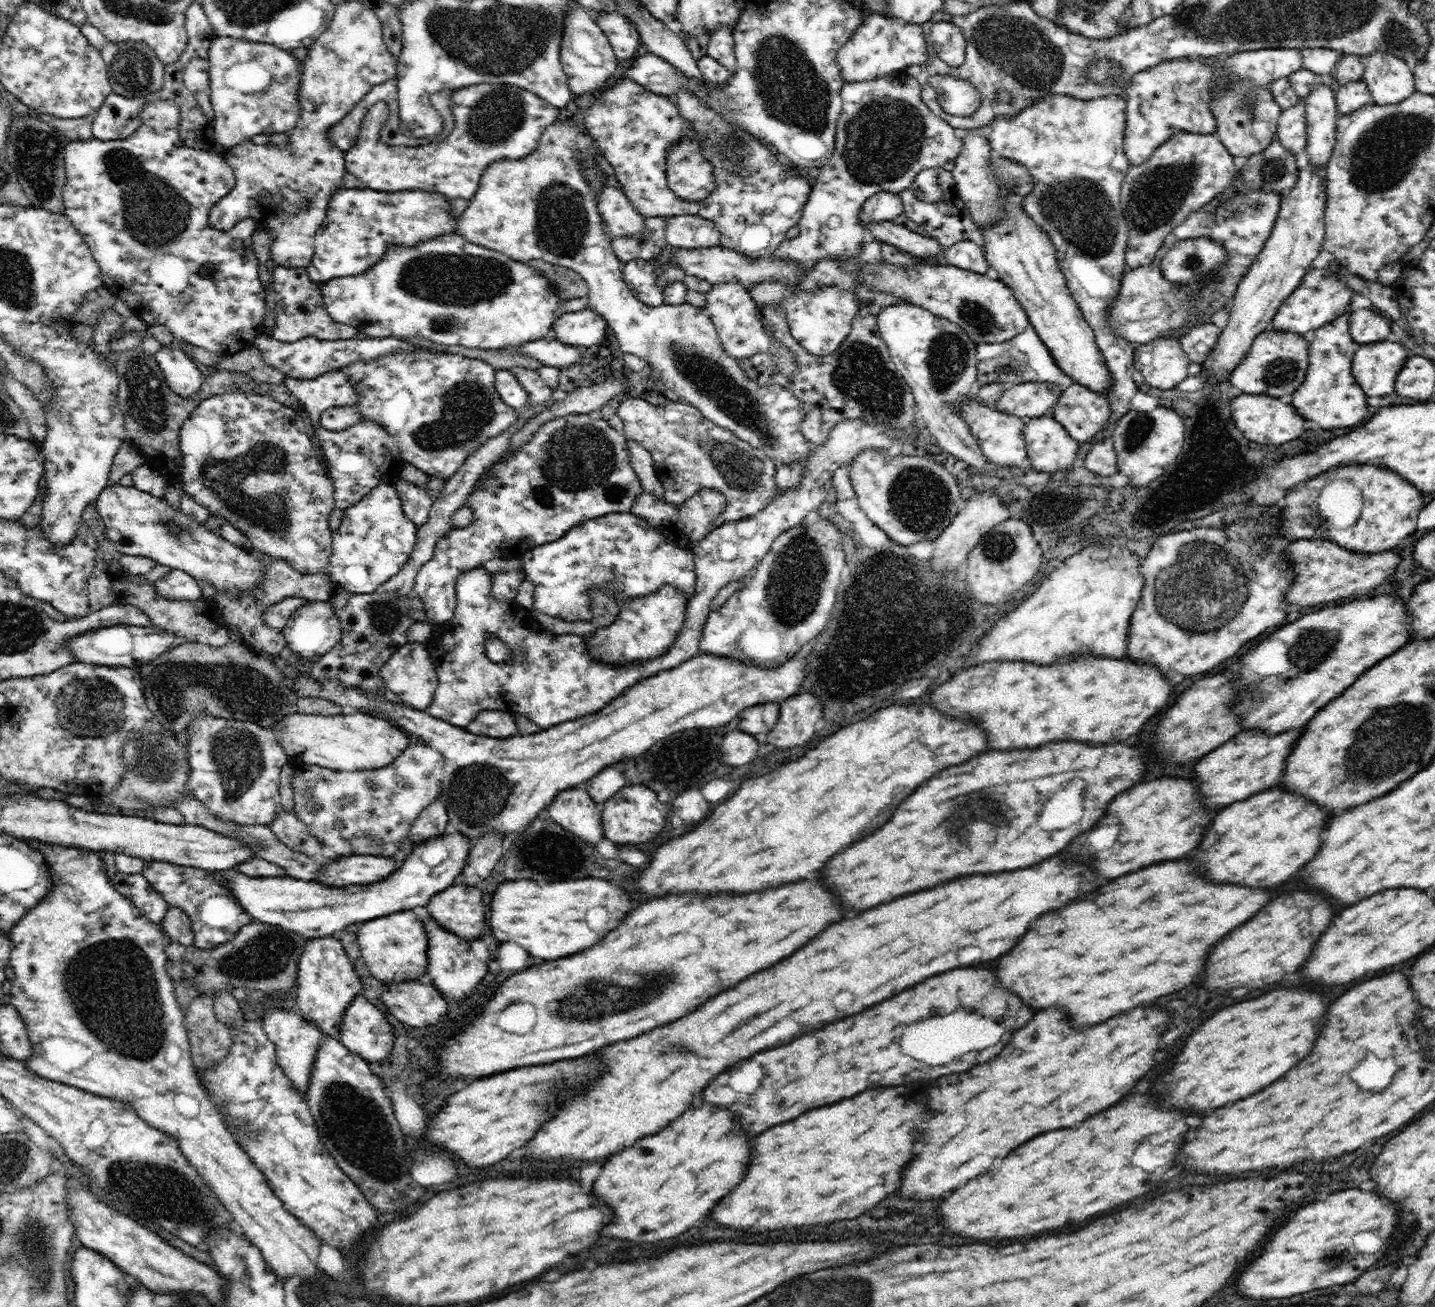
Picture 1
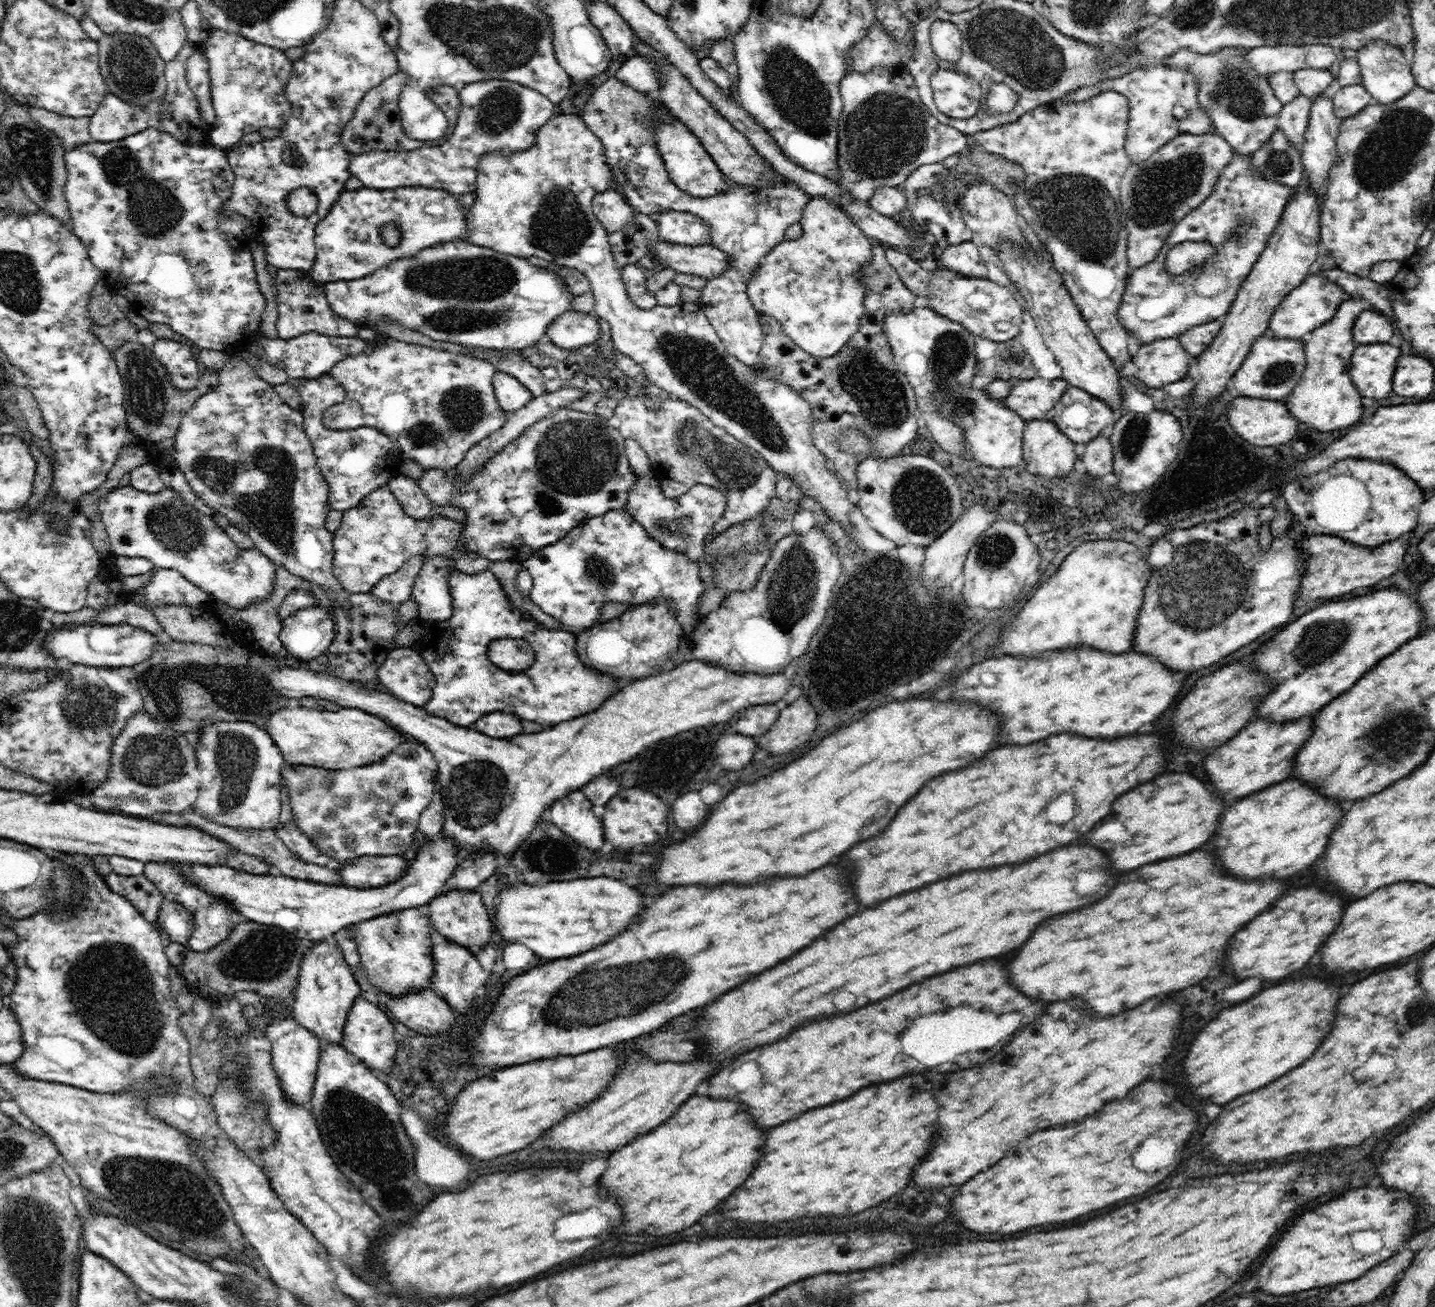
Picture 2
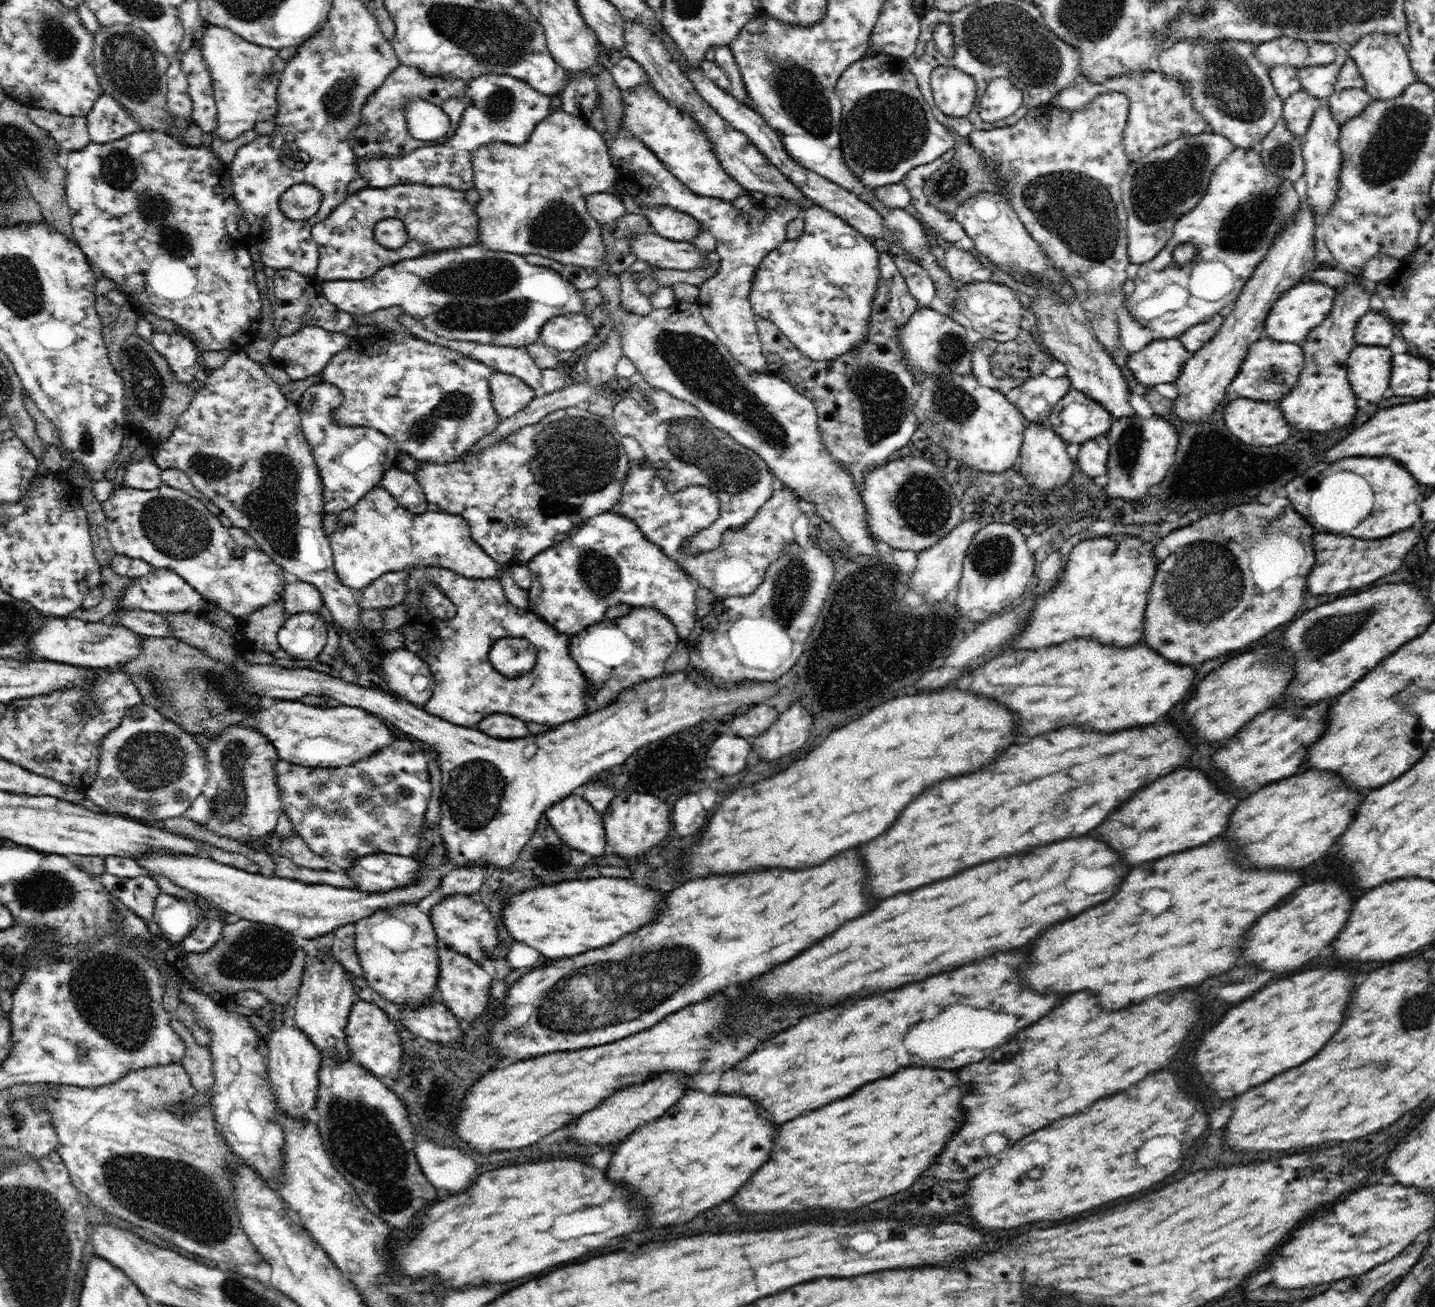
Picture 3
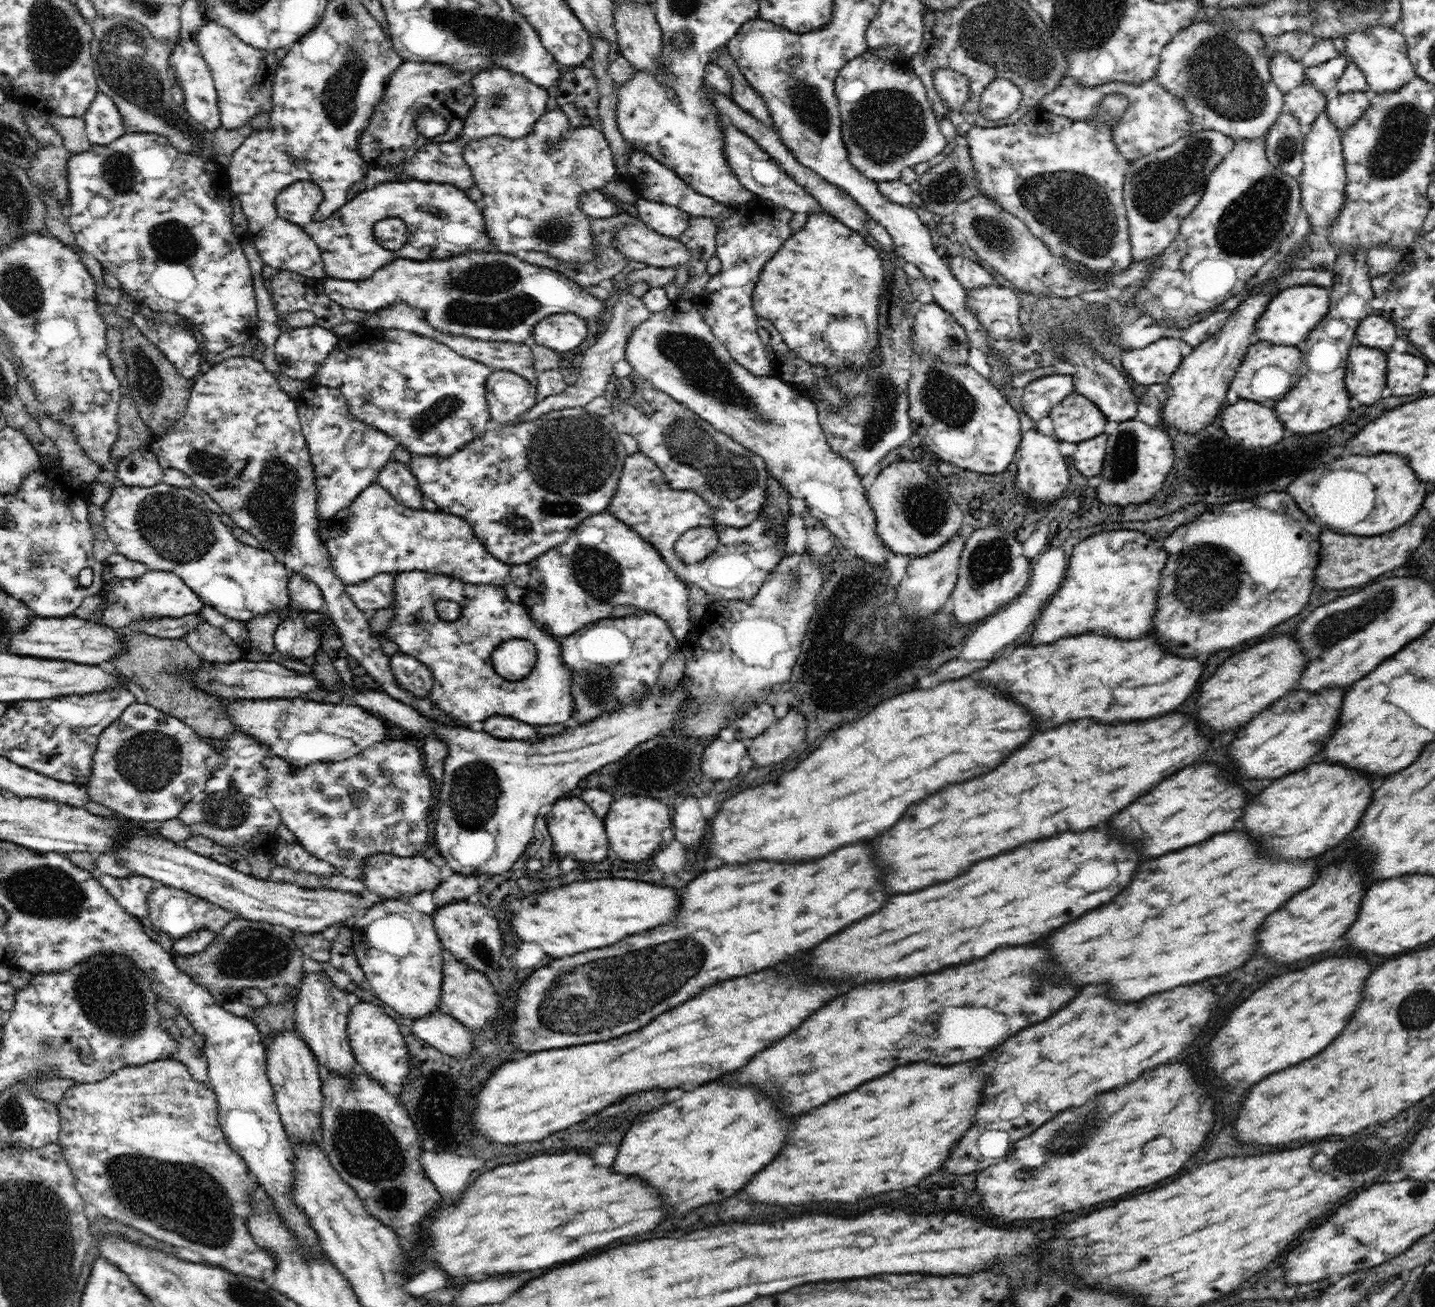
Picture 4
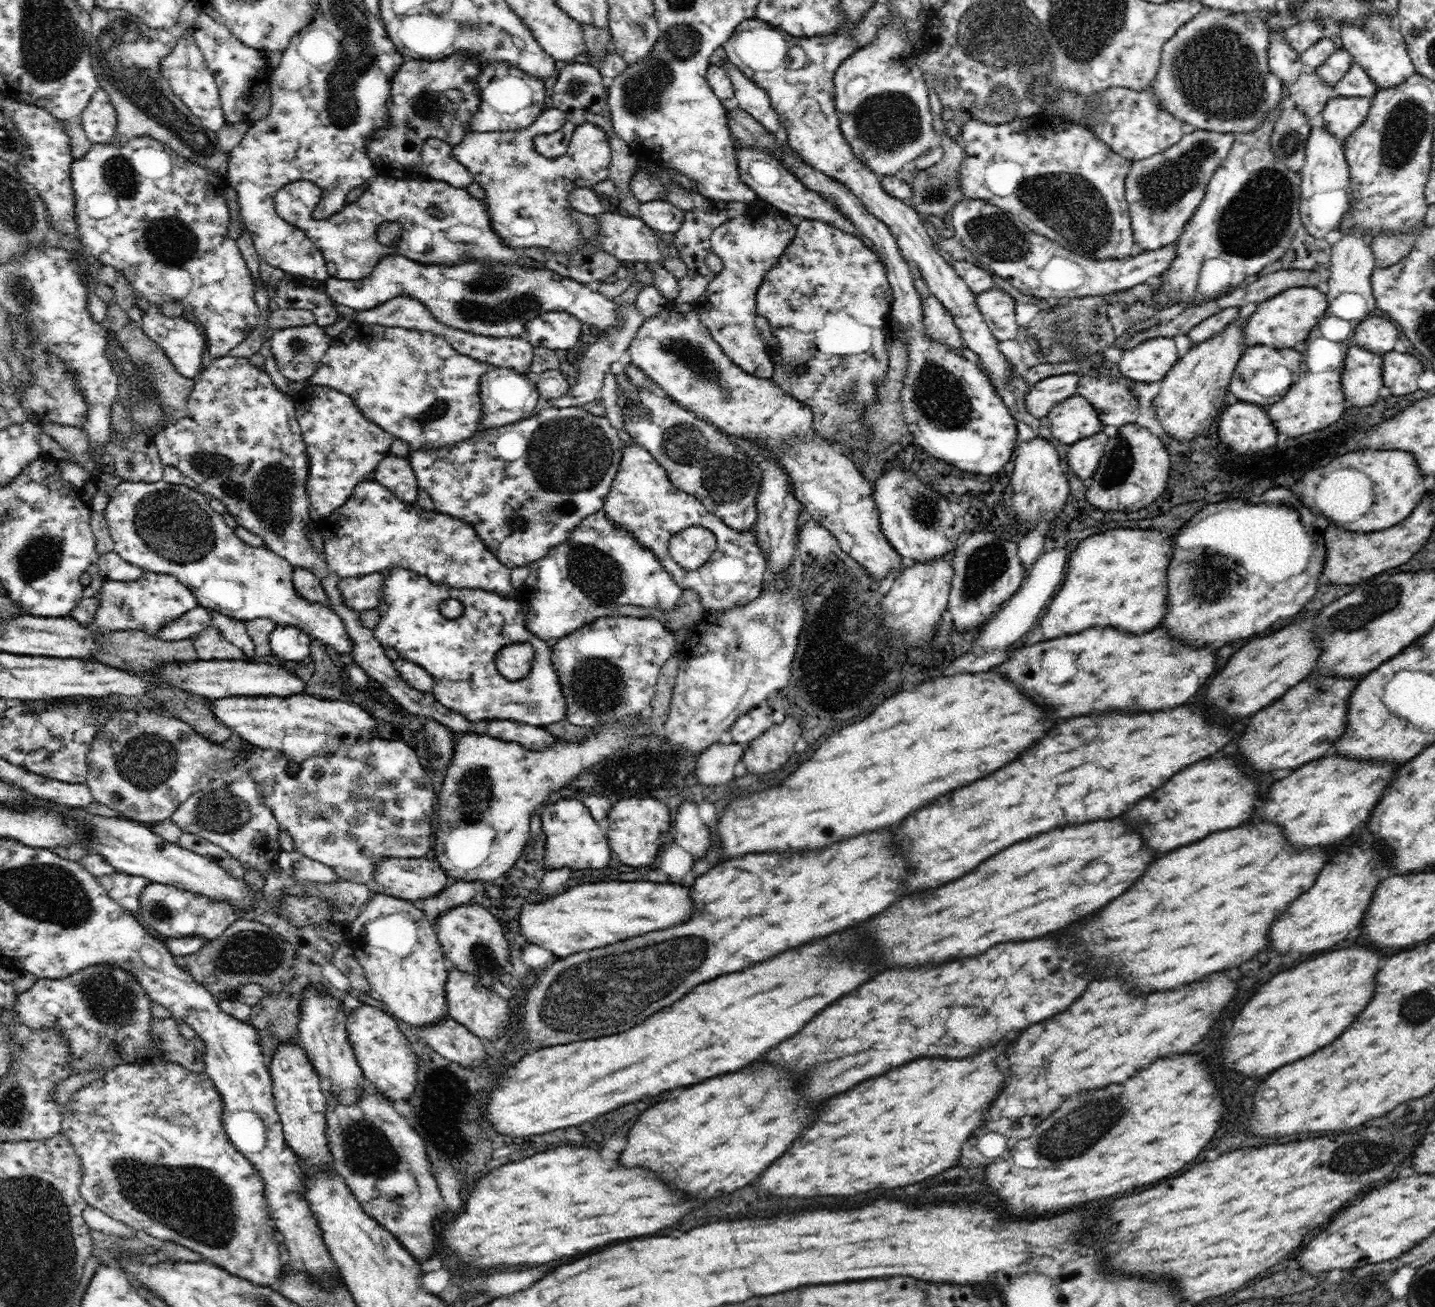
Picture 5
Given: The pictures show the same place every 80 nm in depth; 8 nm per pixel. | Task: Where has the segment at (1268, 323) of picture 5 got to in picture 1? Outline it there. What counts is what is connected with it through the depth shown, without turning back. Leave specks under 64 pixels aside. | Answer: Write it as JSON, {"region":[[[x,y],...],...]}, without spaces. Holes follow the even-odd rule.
{"region":[[[1309,267],[1300,286],[1288,295],[1288,298],[1276,311],[1271,322],[1271,328],[1282,333],[1298,333],[1309,337],[1316,329],[1332,322],[1340,314],[1344,314],[1344,310],[1350,307],[1355,294],[1357,292],[1342,281],[1338,273],[1332,273],[1328,268]]]}

